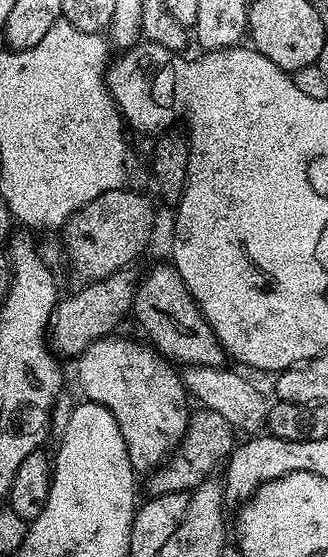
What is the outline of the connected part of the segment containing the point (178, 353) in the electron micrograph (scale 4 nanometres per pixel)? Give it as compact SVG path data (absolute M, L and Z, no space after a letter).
M167 264L156 265L145 277L143 274L139 278L136 298L132 300L131 316L136 317L137 323L144 328L145 335L157 346L152 345L165 358L173 362L181 361L181 366L184 367L189 365L223 366L226 361L224 346L216 338L211 323L204 318L204 312L185 287L182 275L175 264Z

